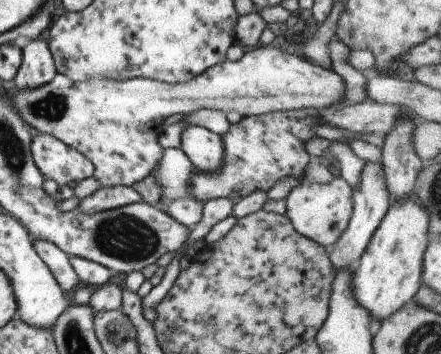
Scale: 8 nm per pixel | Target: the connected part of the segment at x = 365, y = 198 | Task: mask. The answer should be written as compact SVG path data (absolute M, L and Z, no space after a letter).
M382 158L378 163L365 161L360 174L360 182L358 186L352 188L352 198L354 208L350 222L340 238L328 249L330 262L335 272L338 272L340 268L342 270L353 268L359 263L360 256L364 254L364 248L368 246L368 242L372 238L372 232L376 230L377 225L384 218L384 214L388 212L390 194L386 188L386 172L384 172Z

